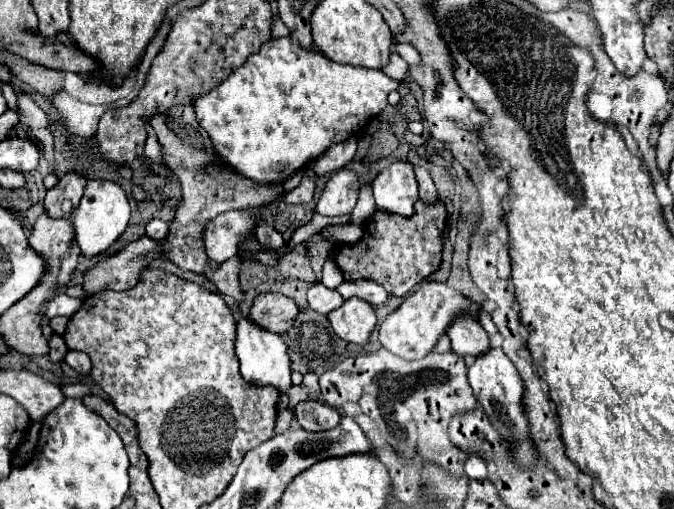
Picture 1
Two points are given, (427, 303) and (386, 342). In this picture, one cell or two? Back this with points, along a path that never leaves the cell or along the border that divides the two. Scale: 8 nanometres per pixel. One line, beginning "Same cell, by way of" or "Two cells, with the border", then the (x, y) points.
Same cell, by way of (424, 314), (404, 332)

